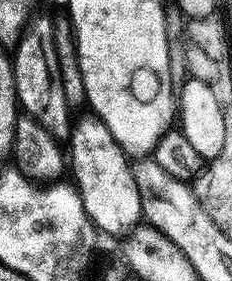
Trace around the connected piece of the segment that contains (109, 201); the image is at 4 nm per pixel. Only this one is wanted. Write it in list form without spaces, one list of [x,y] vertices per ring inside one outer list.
[[[85,113],[77,123],[75,120],[68,133],[66,151],[70,156],[70,175],[72,171],[73,177],[76,178],[74,186],[82,197],[88,220],[97,232],[122,235],[137,226],[142,216],[133,166],[118,141],[114,141],[114,133],[106,129],[103,121],[91,113]]]

